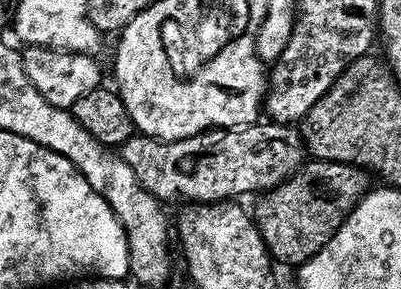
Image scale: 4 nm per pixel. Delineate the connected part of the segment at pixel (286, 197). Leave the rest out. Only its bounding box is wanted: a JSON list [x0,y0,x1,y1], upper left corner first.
[251,159,371,267]

